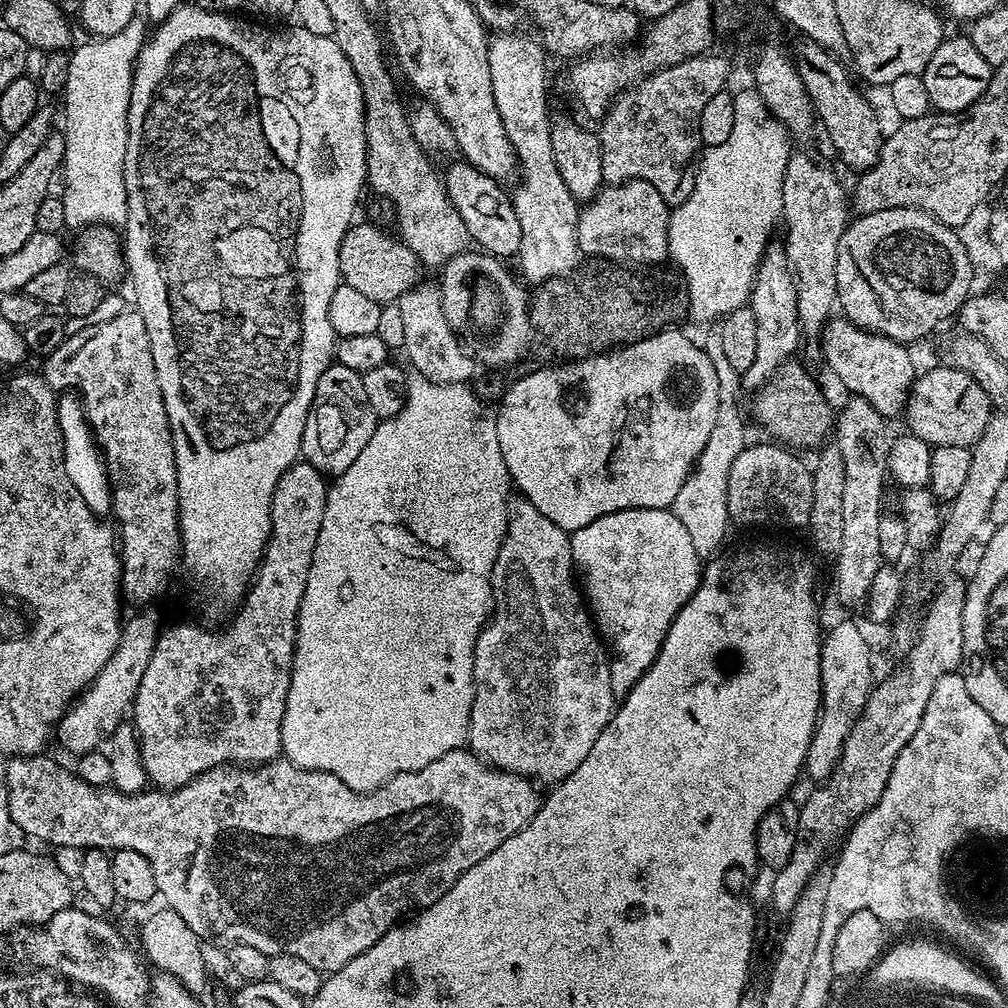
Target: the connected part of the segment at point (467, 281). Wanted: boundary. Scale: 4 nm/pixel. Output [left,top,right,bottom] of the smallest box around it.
[438,250,534,368]

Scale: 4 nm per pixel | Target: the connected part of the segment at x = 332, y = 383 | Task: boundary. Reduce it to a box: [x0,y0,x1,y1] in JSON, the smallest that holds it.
[301,362,377,475]

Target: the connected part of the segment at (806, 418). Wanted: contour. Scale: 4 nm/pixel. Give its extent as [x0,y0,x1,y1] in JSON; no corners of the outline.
[755,362,834,450]

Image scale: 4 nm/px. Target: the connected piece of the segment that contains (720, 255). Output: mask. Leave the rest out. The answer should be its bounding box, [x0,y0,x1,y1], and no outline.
[668,86,790,321]

